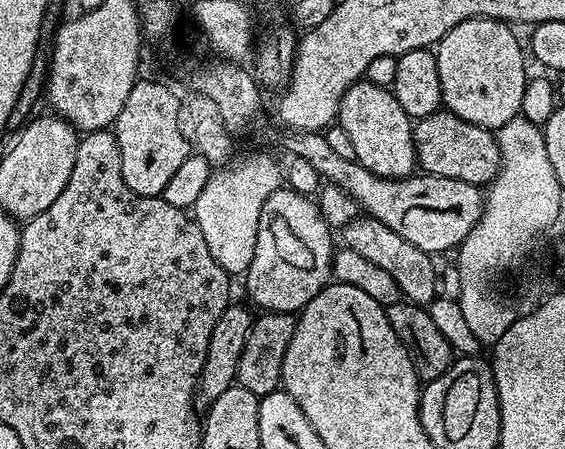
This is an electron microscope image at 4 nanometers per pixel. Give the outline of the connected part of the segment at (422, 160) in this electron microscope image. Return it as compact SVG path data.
M447 109L438 110L425 119L415 120L412 140L419 170L430 175L454 177L454 181L487 185L500 169L500 150L495 134L487 127L462 121L462 117Z

